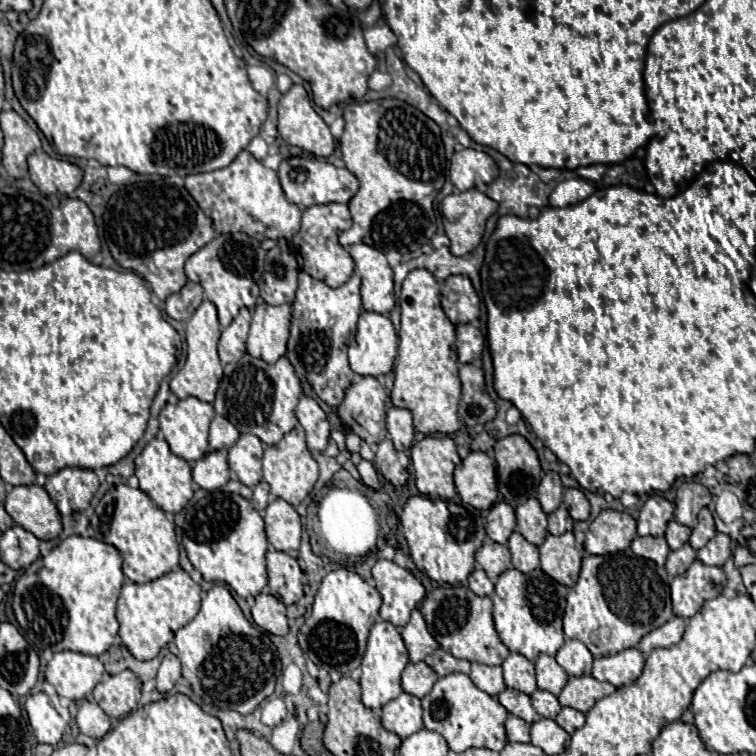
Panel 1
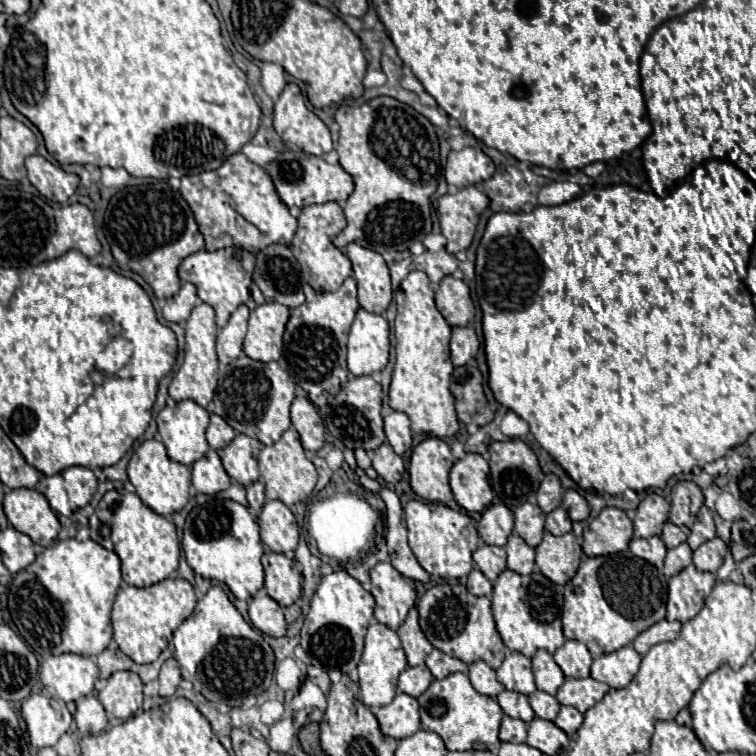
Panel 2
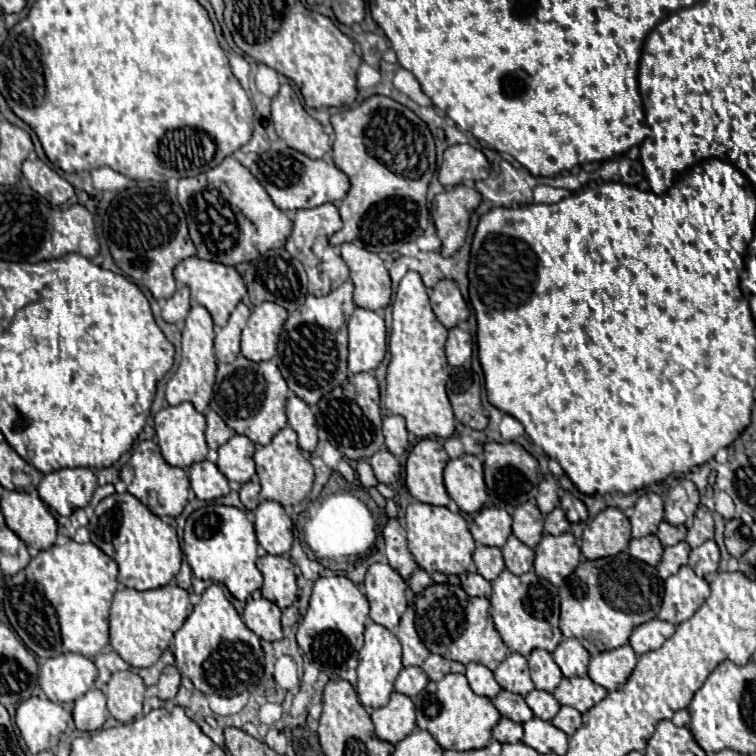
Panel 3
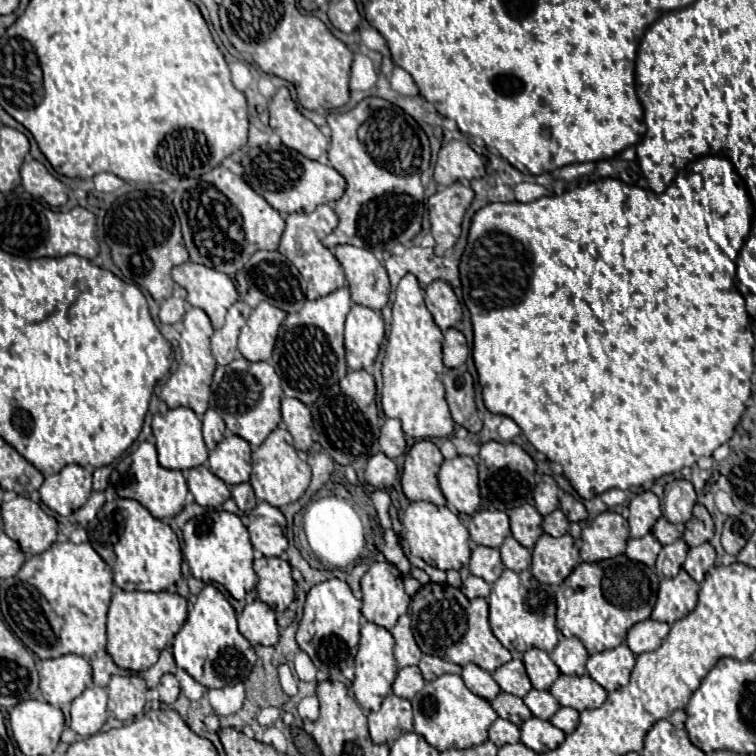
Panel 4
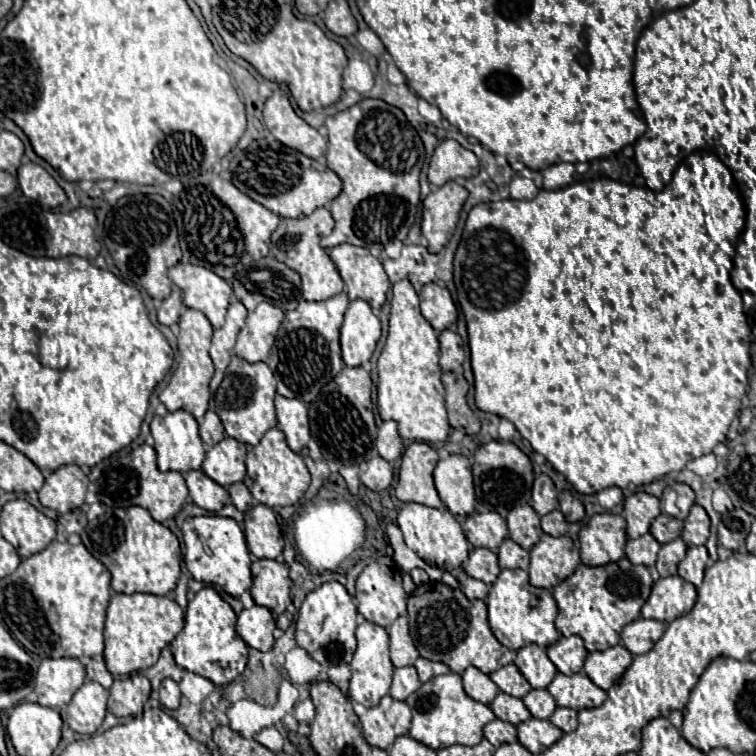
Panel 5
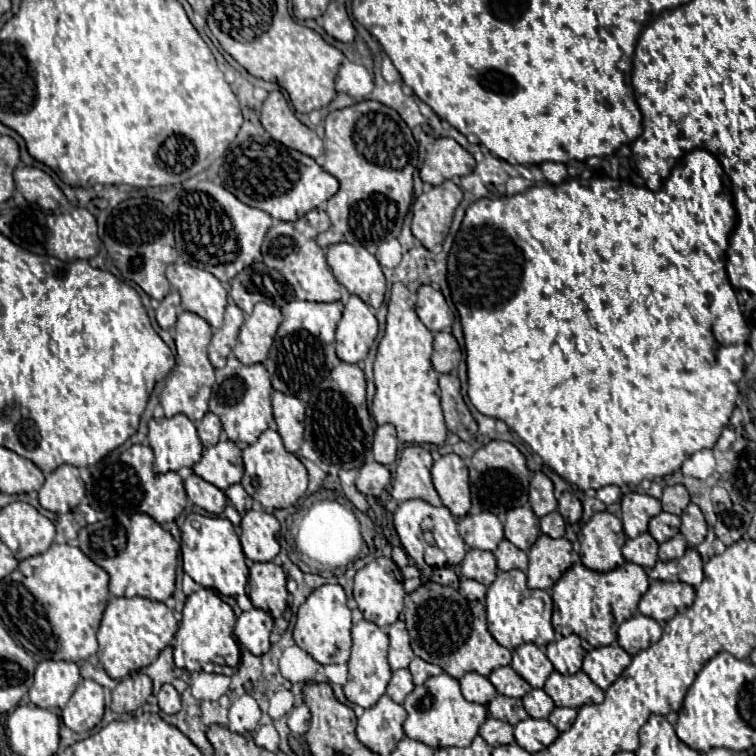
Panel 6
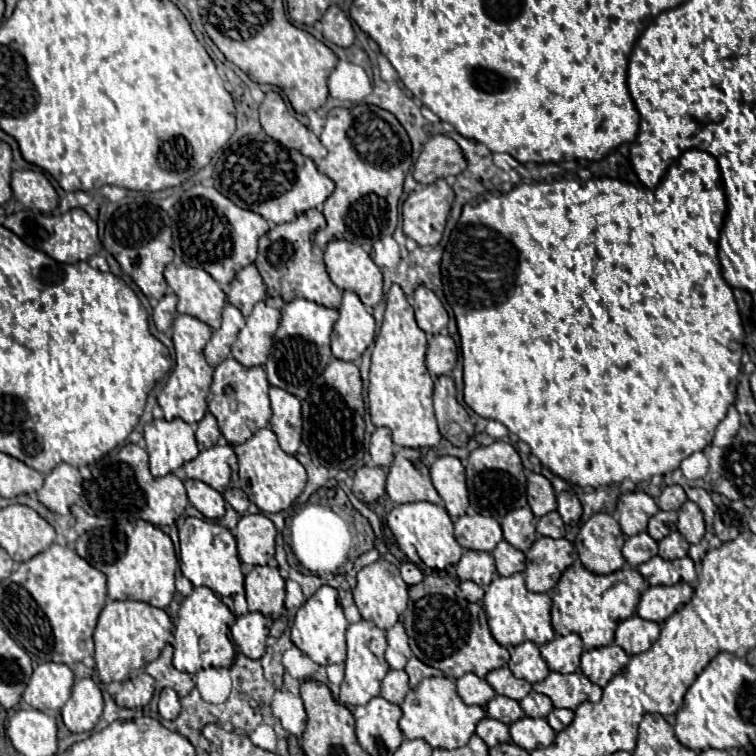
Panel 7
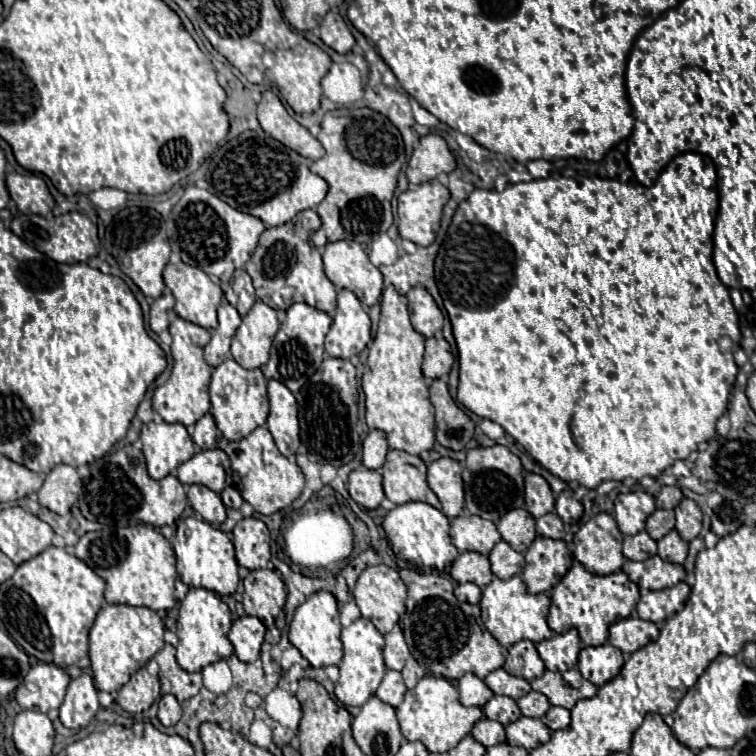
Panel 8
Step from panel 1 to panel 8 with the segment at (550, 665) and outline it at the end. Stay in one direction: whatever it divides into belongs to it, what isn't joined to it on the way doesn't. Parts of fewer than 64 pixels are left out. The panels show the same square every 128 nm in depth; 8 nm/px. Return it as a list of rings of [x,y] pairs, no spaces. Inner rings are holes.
[[[520,640],[508,650],[508,658],[504,670],[512,676],[520,676],[524,680],[534,680],[544,674],[544,662],[540,660],[534,642]]]

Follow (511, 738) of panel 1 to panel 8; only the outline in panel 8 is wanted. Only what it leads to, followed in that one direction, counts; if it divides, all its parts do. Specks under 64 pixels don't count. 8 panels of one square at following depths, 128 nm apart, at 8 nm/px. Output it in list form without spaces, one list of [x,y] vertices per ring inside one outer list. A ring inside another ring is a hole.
[[[482,718],[480,722],[474,724],[472,728],[472,738],[476,742],[480,742],[482,746],[496,746],[500,742],[506,742],[506,736],[504,736],[504,726],[500,722],[494,722],[494,720],[488,720],[488,718]]]

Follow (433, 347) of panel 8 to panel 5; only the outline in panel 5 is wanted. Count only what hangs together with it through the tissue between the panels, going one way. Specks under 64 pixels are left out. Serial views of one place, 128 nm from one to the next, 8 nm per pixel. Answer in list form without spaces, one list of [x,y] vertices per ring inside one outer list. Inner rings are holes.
[[[444,330],[444,332],[440,332],[438,340],[440,340],[440,368],[442,368],[442,372],[460,368],[464,362],[462,338],[452,330]]]

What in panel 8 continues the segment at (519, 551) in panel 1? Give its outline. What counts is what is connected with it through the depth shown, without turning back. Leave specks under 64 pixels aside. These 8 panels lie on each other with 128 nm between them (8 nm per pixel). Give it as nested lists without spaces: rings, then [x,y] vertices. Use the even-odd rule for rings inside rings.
[[[500,540],[500,542],[492,548],[488,560],[490,560],[490,564],[492,564],[492,572],[494,572],[498,578],[502,578],[502,580],[512,578],[512,576],[518,574],[518,572],[522,570],[522,566],[524,566],[524,556],[518,554],[518,552],[514,552],[504,540]]]

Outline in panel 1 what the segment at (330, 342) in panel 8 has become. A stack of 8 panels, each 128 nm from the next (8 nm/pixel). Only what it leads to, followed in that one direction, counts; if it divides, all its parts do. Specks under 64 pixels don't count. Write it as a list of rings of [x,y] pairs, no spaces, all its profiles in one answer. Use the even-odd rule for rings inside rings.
[[[362,312],[352,348],[348,348],[350,368],[362,376],[388,374],[394,366],[398,336],[388,316]]]

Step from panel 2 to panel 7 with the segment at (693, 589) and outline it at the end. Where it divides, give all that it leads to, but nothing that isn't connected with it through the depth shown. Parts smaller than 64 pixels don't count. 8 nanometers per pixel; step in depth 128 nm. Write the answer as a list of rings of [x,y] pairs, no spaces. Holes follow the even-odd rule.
[[[674,584],[674,586],[652,586],[648,588],[638,604],[638,616],[644,620],[652,620],[662,624],[668,616],[672,616],[682,604],[692,598],[690,584]]]

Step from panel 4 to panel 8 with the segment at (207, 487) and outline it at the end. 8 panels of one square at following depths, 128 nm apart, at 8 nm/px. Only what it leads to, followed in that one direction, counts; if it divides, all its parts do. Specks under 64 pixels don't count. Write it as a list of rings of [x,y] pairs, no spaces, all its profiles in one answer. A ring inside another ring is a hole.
[[[190,486],[188,488],[188,502],[190,506],[212,526],[220,526],[226,520],[226,508],[220,496],[206,486]]]

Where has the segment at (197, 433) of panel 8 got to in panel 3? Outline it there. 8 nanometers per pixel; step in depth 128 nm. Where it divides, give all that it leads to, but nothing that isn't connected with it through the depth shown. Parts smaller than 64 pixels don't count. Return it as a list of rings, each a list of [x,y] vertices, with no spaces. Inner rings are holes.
[[[206,410],[206,442],[210,450],[218,450],[234,432],[226,426],[226,422],[214,412],[214,410]]]

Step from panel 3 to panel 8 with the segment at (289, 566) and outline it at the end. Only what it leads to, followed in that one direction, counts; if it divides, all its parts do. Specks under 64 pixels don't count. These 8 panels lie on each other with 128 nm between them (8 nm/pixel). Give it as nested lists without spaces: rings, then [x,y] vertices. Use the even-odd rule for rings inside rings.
[[[254,570],[244,578],[242,604],[248,616],[260,618],[272,626],[286,602],[284,582],[274,570]]]

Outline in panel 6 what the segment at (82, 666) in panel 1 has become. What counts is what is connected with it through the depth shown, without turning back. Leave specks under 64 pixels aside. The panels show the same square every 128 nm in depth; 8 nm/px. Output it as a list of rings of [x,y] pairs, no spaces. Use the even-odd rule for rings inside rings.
[[[44,660],[38,664],[34,674],[34,684],[28,692],[30,702],[38,708],[60,710],[66,706],[80,680],[82,678],[74,662]]]

